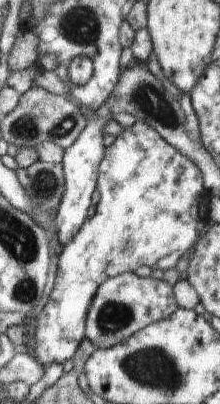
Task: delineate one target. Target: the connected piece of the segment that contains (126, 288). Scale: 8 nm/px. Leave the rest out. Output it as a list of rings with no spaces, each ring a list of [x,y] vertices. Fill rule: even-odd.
[[[135,272],[122,273],[99,285],[87,312],[84,337],[98,350],[105,351],[125,343],[146,325],[168,318],[177,308],[172,287],[166,281],[152,276],[142,278]]]

